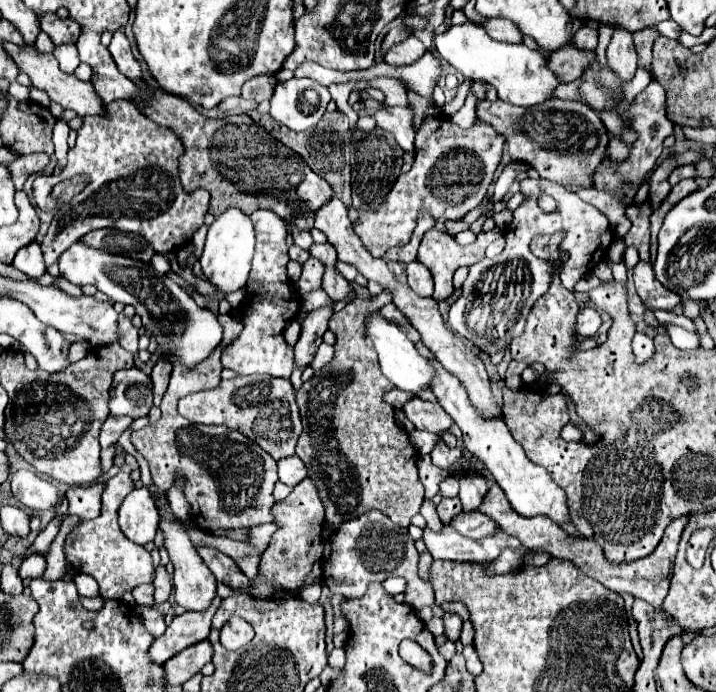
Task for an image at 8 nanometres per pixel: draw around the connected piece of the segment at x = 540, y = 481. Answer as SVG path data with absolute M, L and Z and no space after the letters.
M432 361L432 363L438 367L438 377L436 377L434 385L432 385L434 395L438 397L440 405L450 413L454 423L462 429L466 449L486 465L486 469L492 473L492 477L496 479L498 487L504 491L506 499L510 501L512 509L518 515L524 515L524 517L546 515L560 527L570 523L570 513L568 513L568 505L566 505L566 493L550 479L548 471L544 467L538 467L536 463L532 463L526 457L524 449L512 437L512 433L508 431L504 421L500 421L500 419L494 419L494 421L482 419L476 413L476 409L470 405L468 395L466 395L464 387L460 385L460 381L456 381L456 377L446 373L446 369L442 369L442 365L438 361Z

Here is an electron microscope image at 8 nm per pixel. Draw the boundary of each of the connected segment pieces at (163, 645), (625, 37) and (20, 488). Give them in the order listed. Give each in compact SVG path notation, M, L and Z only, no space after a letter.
M214 597L210 609L206 609L204 613L186 611L186 613L174 617L174 621L166 629L166 633L162 637L154 639L154 643L150 647L150 657L156 659L156 663L166 663L170 657L180 653L182 649L186 649L198 641L204 641L210 633L210 621L212 621L212 615L216 613L220 601L222 601L220 597Z
M616 27L614 35L610 39L610 45L606 49L606 57L608 57L608 65L610 69L622 79L622 81L630 81L634 71L636 71L636 49L634 49L634 39L632 33L624 27Z
M14 471L12 479L12 495L34 511L46 511L56 507L60 501L60 491L48 479L38 477L34 471Z

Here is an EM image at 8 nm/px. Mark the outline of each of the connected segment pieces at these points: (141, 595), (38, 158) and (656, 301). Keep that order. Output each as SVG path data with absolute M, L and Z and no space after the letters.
M152 583L142 584L137 586L132 591L133 597L136 603L140 603L140 605L154 605L154 586Z
M34 153L34 155L24 155L24 157L18 157L16 161L8 163L8 171L12 175L12 181L14 181L14 187L16 189L22 189L24 181L28 175L32 173L42 173L48 165L48 155L46 153Z
M638 261L638 265L634 267L634 285L636 285L636 291L642 299L642 303L650 309L672 309L676 305L680 305L680 295L672 293L670 289L666 289L656 277L654 277L654 271L652 271L652 265L650 263L644 263L644 261Z

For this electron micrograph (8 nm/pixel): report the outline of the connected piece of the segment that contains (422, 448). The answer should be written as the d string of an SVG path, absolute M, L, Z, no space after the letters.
M410 431L410 437L412 437L412 445L416 445L416 449L424 455L424 453L430 453L430 449L434 449L434 443L436 443L436 435L430 435L426 431Z

